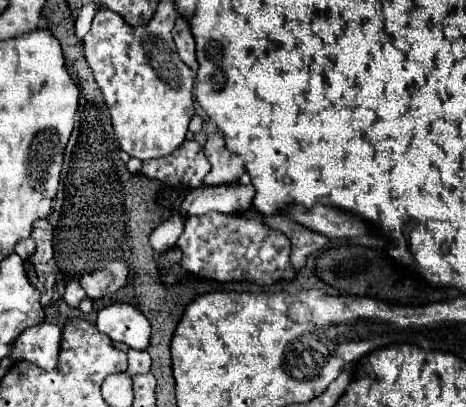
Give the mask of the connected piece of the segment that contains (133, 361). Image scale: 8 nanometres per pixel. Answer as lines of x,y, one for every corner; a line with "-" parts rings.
129,349
127,357
129,357
129,367
127,367
125,373
129,373
131,377
137,375
137,373
149,373
149,369
151,369
151,357
149,357
147,351

